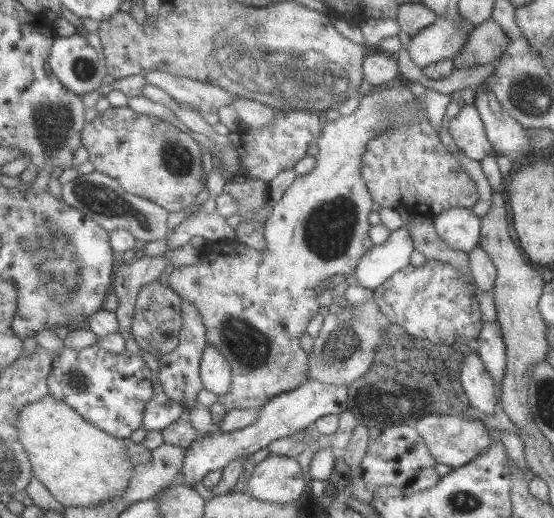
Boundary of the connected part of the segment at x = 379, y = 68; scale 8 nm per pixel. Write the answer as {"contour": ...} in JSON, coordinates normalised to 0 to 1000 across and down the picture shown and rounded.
{"contour":[[[666,102],[655,120],[655,141],[666,168],[706,164],[708,154],[722,147],[718,102]]]}

